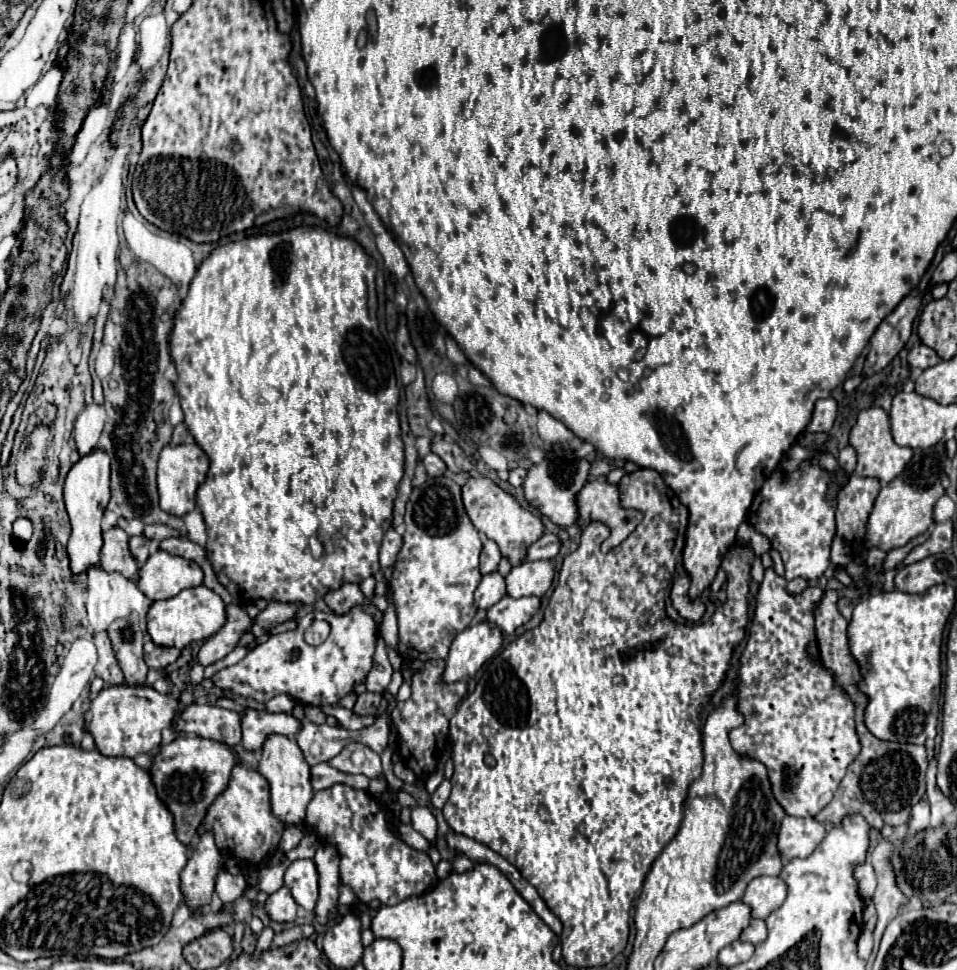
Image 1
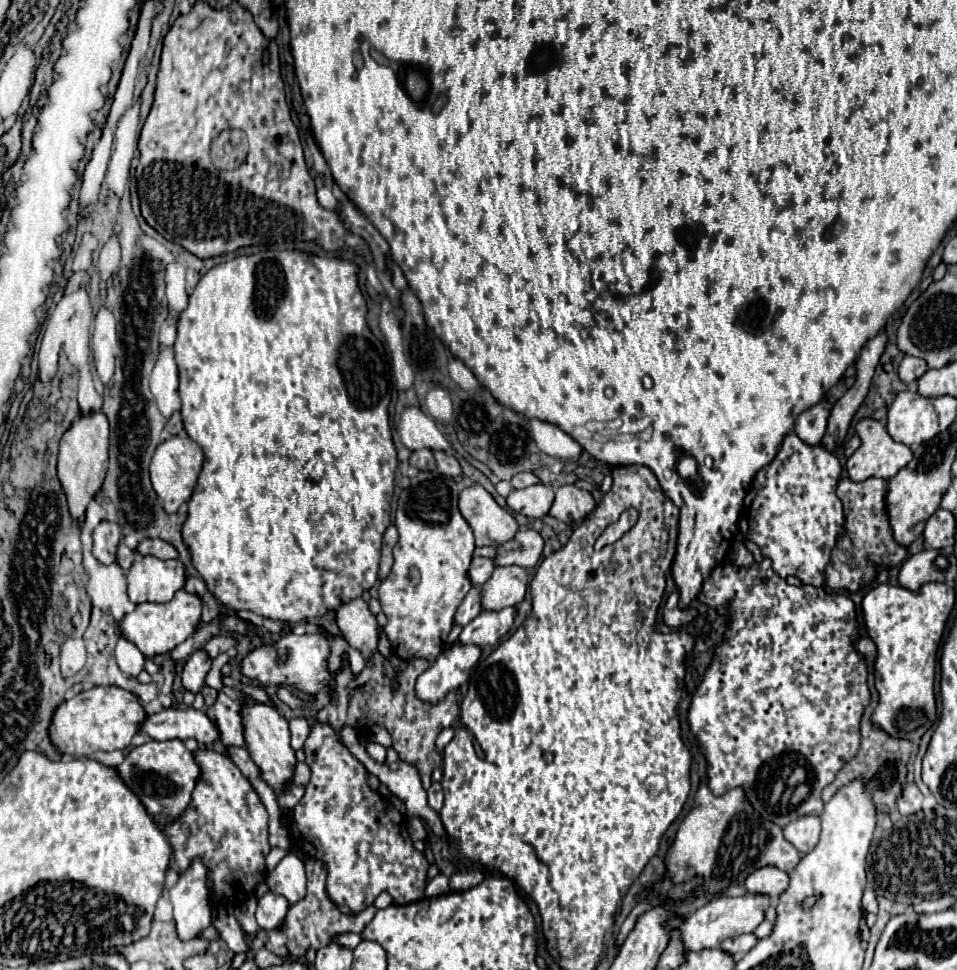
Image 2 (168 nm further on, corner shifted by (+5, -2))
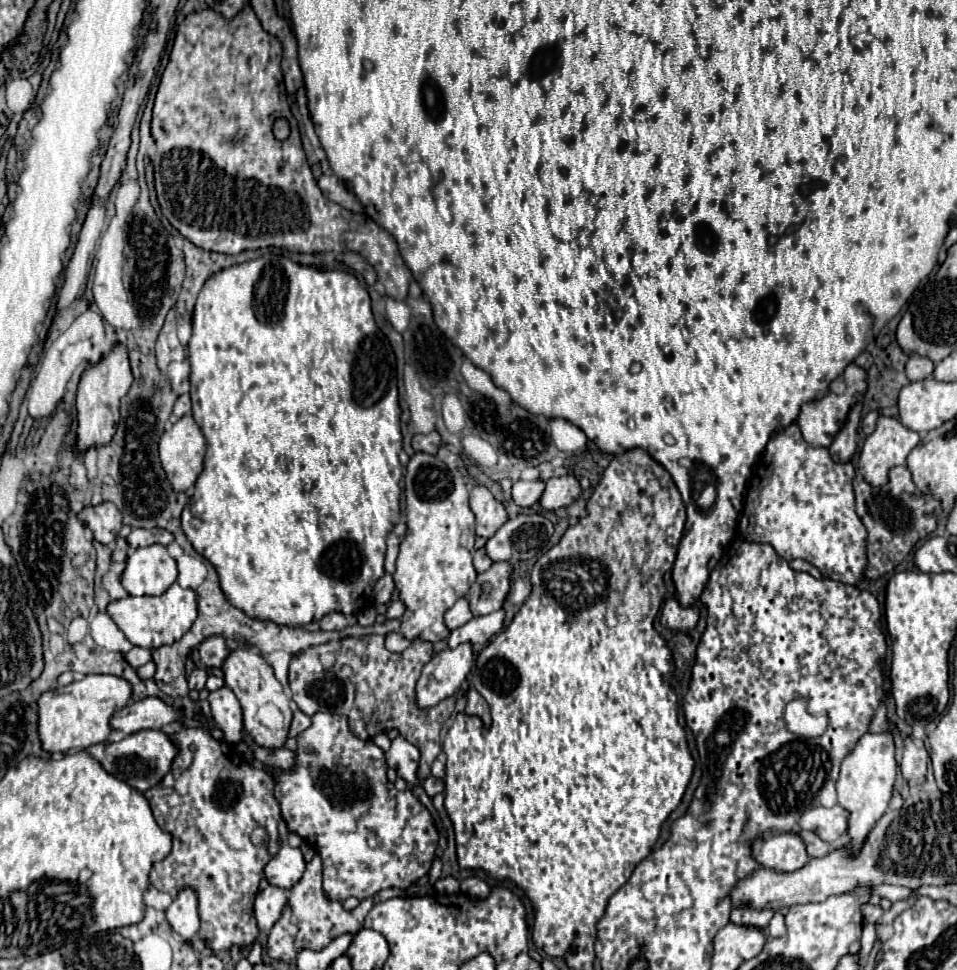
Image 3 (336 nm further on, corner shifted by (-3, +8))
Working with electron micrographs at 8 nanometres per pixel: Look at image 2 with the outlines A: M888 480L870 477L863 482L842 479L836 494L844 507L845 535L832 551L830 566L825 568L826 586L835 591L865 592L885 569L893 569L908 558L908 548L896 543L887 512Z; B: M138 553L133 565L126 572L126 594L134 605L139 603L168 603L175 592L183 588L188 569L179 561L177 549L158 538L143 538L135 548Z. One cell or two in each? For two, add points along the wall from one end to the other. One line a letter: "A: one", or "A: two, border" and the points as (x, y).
A: one
B: two, border (138, 556), (151, 554), (161, 559), (178, 558)

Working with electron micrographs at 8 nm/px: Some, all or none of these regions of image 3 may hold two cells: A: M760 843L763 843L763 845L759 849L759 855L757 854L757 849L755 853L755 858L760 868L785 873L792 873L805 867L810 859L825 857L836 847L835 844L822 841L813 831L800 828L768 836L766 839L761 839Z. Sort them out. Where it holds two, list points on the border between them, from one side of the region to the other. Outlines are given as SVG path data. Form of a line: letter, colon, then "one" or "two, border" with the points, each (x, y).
A: two, border (788, 831), (794, 833), (803, 842), (804, 849), (810, 858)

